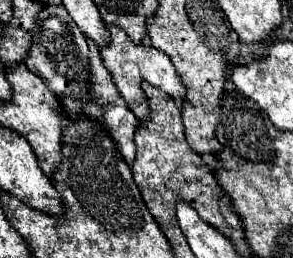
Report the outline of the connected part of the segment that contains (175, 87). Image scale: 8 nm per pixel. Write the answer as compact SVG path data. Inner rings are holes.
M107 25L109 33L111 33L111 45L109 47L103 47L101 51L101 59L105 63L105 67L109 69L119 93L123 95L123 99L127 101L129 109L141 119L149 119L151 115L151 109L149 109L149 101L147 101L147 95L145 91L141 89L141 83L147 81L151 83L153 87L165 91L167 95L171 95L175 101L183 101L185 99L185 87L183 87L183 81L181 77L177 75L171 59L155 49L155 47L145 47L145 45L135 45L129 35L125 35L125 31L121 31L121 27L115 27L115 25Z

